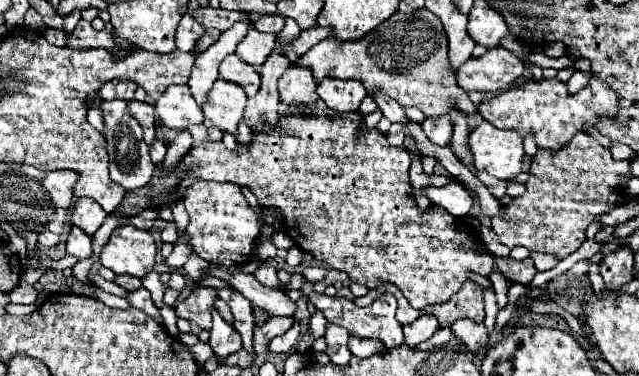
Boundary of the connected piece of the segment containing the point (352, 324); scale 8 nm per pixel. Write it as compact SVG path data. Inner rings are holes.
M304 282L302 286L302 294L318 308L324 312L326 320L332 322L332 324L340 324L342 328L346 328L352 336L356 338L374 338L374 340L380 340L386 348L396 348L404 342L404 336L402 336L402 326L400 322L394 318L396 314L396 298L392 294L382 294L378 296L370 306L366 308L358 308L352 300L346 300L346 298L332 298L332 296L324 296L324 294L318 294L314 290L314 284L312 282Z

